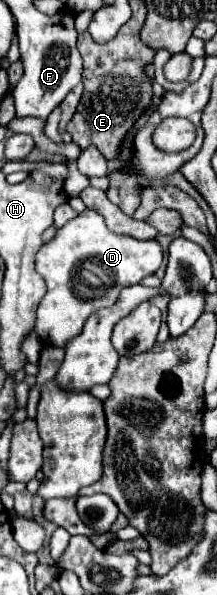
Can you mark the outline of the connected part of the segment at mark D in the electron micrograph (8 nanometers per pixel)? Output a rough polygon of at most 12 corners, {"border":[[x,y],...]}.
{"border":[[85,209],[37,253],[35,315],[65,347],[111,287],[153,275],[163,249]]}

